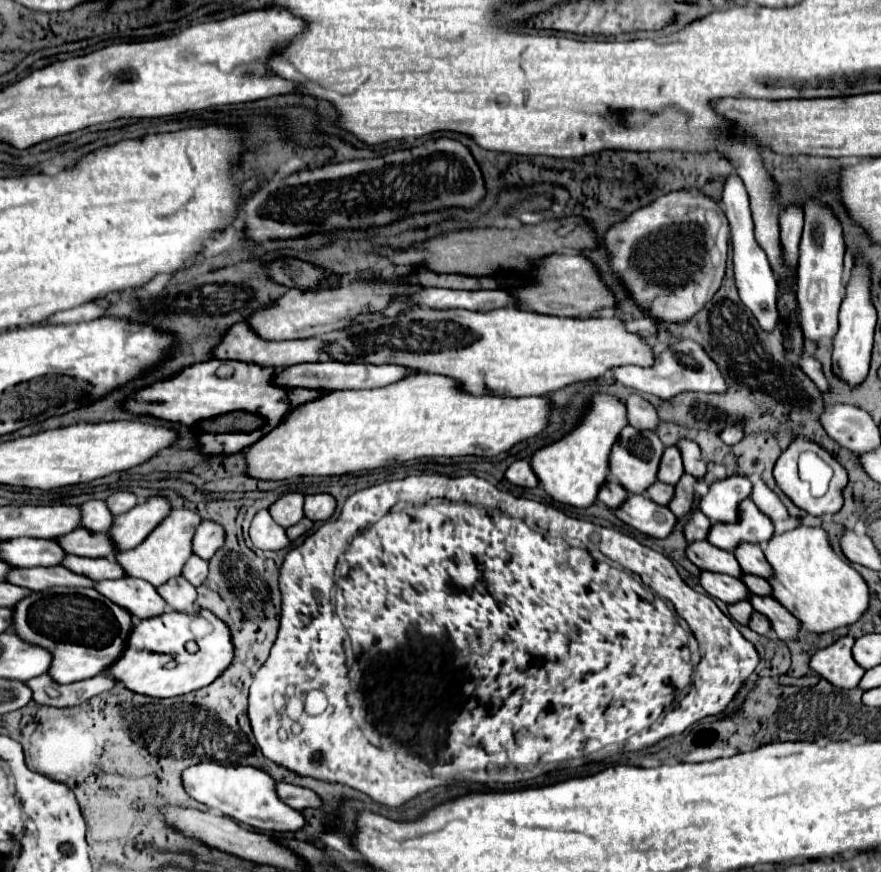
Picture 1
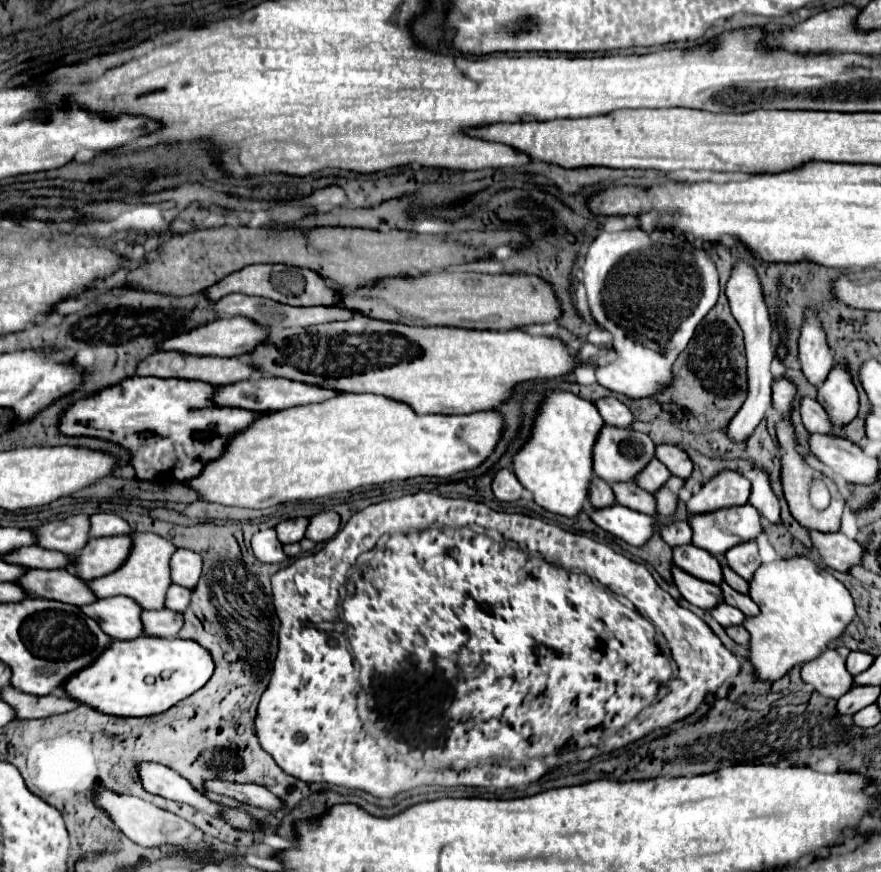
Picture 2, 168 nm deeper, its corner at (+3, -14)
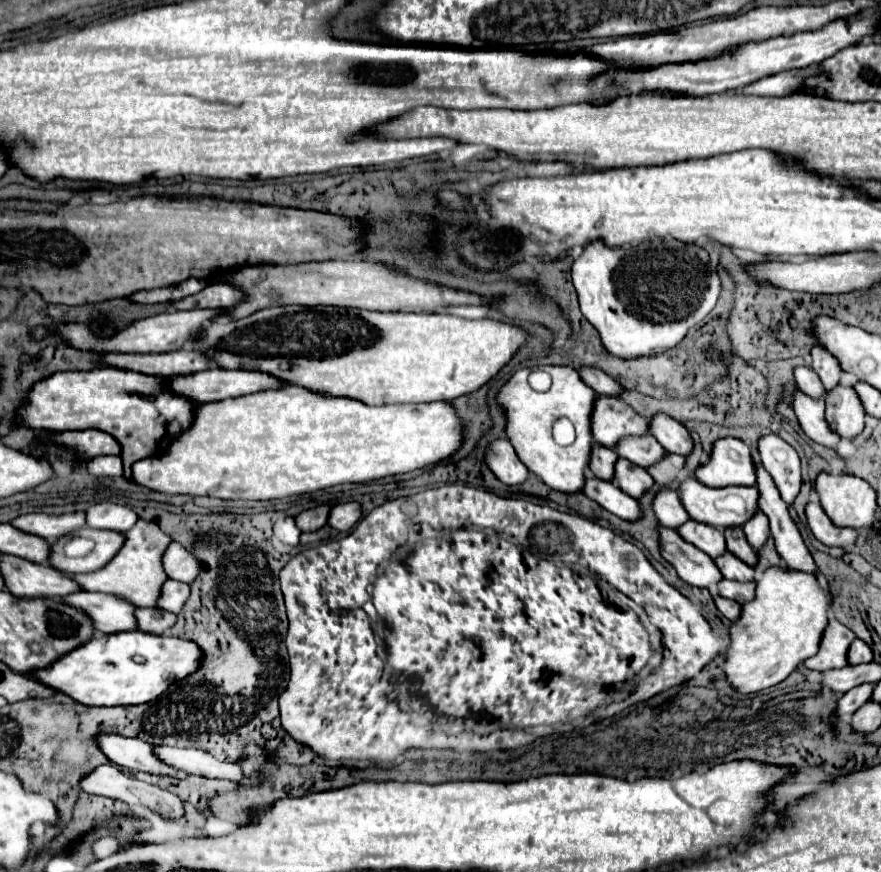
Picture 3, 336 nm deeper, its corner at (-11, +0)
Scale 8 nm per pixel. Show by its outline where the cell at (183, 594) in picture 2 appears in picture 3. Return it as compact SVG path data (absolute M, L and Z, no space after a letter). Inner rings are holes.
M167 580L163 584L163 588L161 588L161 594L159 594L159 600L157 600L157 608L165 610L165 612L179 614L179 610L187 602L187 598L189 598L189 584Z

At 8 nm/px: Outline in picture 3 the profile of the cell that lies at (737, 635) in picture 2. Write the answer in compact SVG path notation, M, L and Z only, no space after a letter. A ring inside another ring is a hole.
M713 594L713 602L715 602L717 610L719 610L725 618L729 618L731 622L735 622L735 618L739 618L741 606L739 606L735 600L727 600L727 598L719 596L719 594Z

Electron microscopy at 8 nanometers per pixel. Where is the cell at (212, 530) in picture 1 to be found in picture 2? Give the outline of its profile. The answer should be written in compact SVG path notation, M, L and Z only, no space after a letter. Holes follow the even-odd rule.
M179 548L173 554L171 566L173 566L173 582L175 584L195 588L199 578L201 578L203 558L201 558L199 552L193 552L189 548Z

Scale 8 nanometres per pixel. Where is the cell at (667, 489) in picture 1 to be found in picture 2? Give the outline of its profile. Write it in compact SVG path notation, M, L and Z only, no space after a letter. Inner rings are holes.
M613 484L613 492L617 498L617 504L623 504L631 510L643 512L643 514L655 514L657 502L655 496L639 488L637 484Z

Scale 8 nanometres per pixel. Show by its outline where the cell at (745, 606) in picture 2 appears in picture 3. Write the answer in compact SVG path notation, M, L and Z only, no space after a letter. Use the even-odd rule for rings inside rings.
M729 550L725 554L721 554L719 558L715 558L715 564L721 570L723 578L727 578L727 580L739 580L739 582L755 580L755 570L751 566L747 566L745 562L741 562Z

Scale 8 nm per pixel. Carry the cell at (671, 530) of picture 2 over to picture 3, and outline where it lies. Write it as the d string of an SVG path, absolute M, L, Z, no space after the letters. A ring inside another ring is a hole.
M661 488L653 498L653 512L661 526L677 528L689 520L689 514L683 510L679 496L673 488Z

